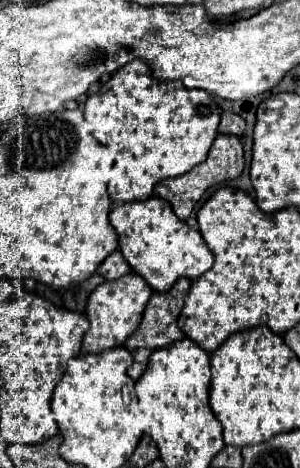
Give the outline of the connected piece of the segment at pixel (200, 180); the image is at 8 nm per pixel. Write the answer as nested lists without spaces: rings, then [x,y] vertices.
[[[217,135],[211,149],[209,149],[209,157],[201,165],[187,171],[185,175],[165,179],[165,181],[157,183],[155,185],[155,197],[161,197],[161,199],[169,201],[175,215],[181,221],[185,221],[191,215],[195,203],[201,199],[201,195],[207,187],[213,187],[213,185],[229,181],[229,179],[237,179],[241,173],[243,173],[243,145],[241,145],[239,137],[235,137],[235,135]]]

